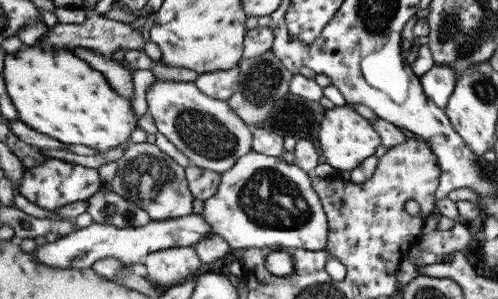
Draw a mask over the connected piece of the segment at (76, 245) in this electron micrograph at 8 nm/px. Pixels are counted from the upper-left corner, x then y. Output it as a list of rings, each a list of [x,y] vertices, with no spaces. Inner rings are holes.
[[[195,213],[180,218],[151,220],[143,227],[119,228],[109,224],[92,222],[88,227],[78,228],[73,233],[57,238],[52,243],[38,245],[32,251],[32,255],[35,255],[37,262],[51,268],[81,270],[91,268],[93,263],[107,259],[107,257],[113,257],[113,259],[121,261],[127,268],[131,268],[142,265],[148,253],[170,247],[194,246],[204,239],[213,237],[214,234],[212,227],[199,214]]]

